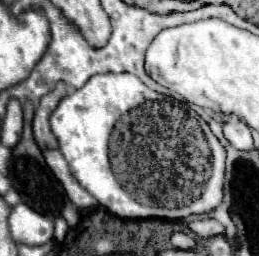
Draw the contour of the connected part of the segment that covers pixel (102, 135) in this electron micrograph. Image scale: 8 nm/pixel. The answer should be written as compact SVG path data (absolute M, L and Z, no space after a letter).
M95 74L83 88L75 90L73 94L65 96L59 106L55 108L55 112L51 114L51 130L59 142L59 150L63 152L65 160L69 162L69 168L73 172L73 176L79 180L79 184L93 196L97 198L97 202L101 206L105 206L109 212L113 212L119 218L131 218L131 220L139 220L139 218L163 218L163 220L183 220L191 214L207 214L215 208L219 208L219 204L223 202L223 184L225 184L225 158L227 158L227 150L225 146L215 138L215 134L211 132L209 124L193 110L189 108L185 102L181 104L179 100L173 100L169 96L157 94L153 90L149 90L135 74Z

